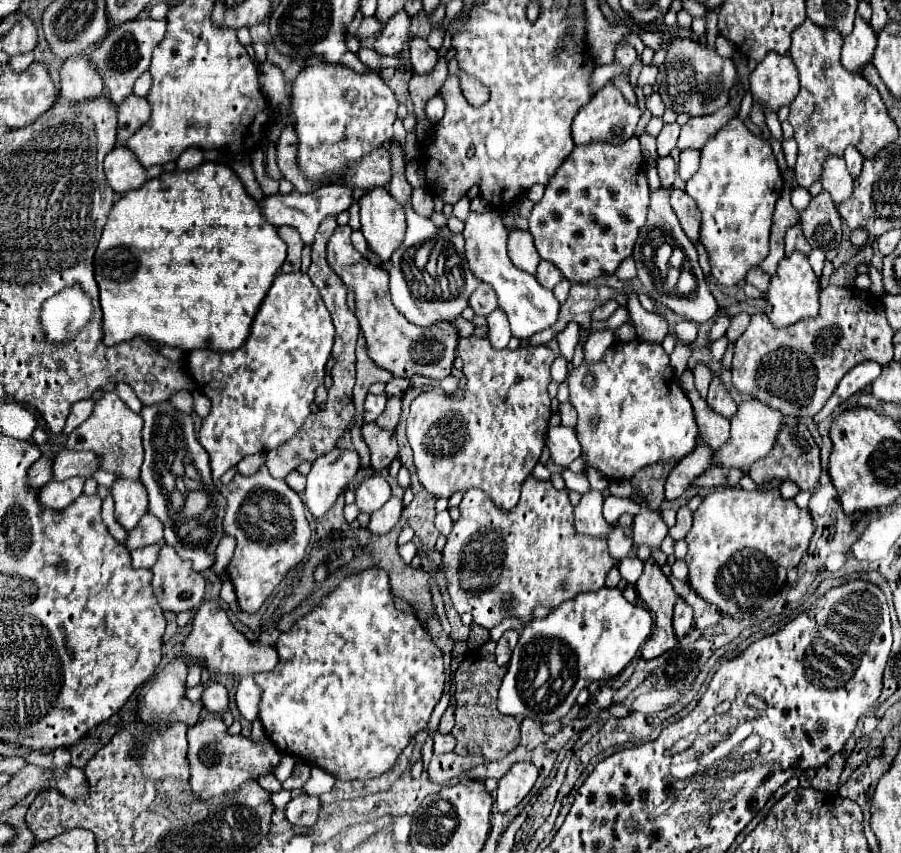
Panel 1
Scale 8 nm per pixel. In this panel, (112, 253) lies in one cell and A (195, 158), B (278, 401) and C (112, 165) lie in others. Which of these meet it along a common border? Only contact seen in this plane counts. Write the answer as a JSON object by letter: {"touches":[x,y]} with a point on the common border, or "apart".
{"A":{"touches":[191,168]},"B":{"touches":[249,326]},"C":{"touches":[132,189]}}

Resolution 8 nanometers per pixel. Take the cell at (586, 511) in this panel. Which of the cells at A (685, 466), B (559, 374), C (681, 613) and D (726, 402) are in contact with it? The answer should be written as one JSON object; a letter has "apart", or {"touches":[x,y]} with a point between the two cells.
{"A":"apart","B":"apart","C":"apart","D":"apart"}

